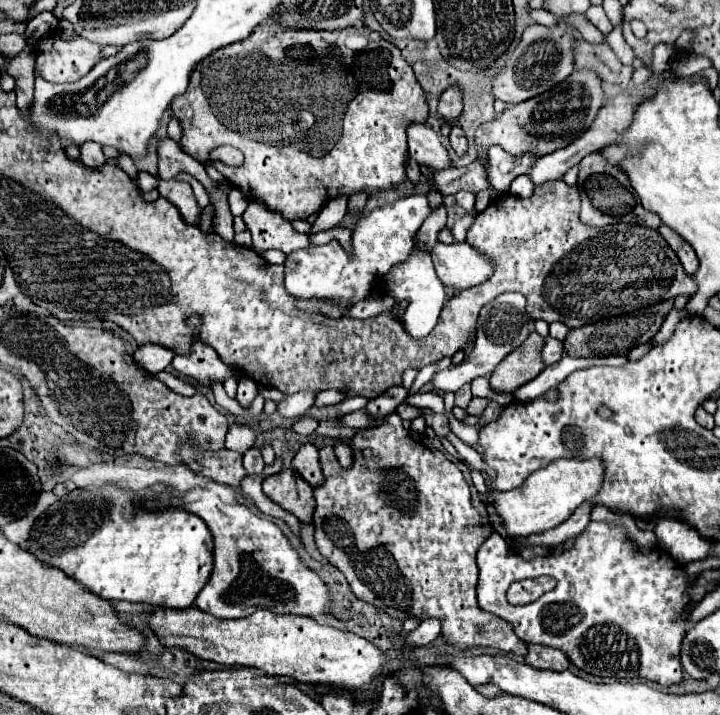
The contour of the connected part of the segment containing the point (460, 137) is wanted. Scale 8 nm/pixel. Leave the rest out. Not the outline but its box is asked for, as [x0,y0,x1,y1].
[449,124,467,156]

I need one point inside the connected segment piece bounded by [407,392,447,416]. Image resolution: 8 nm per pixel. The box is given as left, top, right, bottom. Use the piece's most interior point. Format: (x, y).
(434, 402)

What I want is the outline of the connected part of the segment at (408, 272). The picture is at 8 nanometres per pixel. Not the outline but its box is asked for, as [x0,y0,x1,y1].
[385,250,445,338]

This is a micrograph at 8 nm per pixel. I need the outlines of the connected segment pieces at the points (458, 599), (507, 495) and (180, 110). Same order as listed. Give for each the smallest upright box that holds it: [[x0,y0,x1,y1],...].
[[313,412,527,656],[491,458,605,538],[171,24,421,220]]

